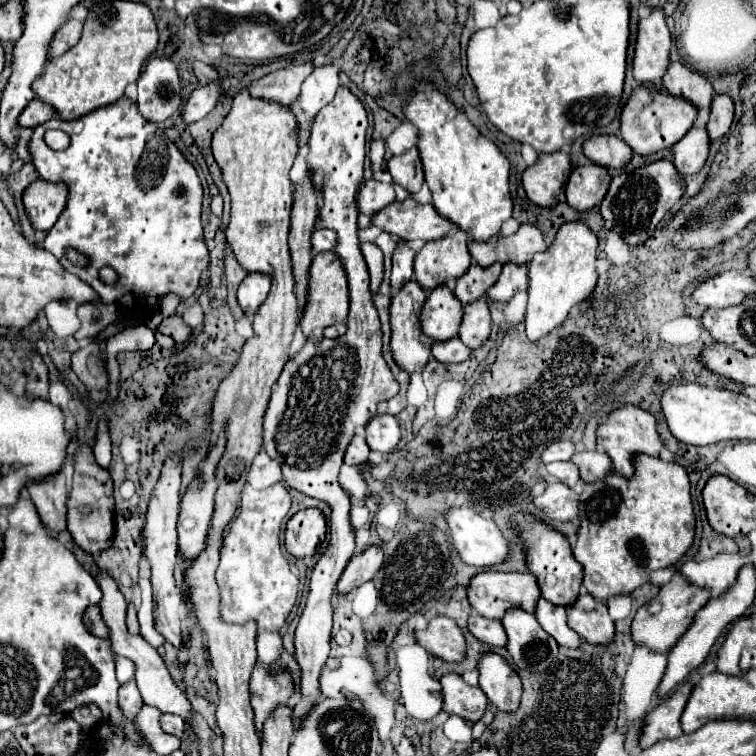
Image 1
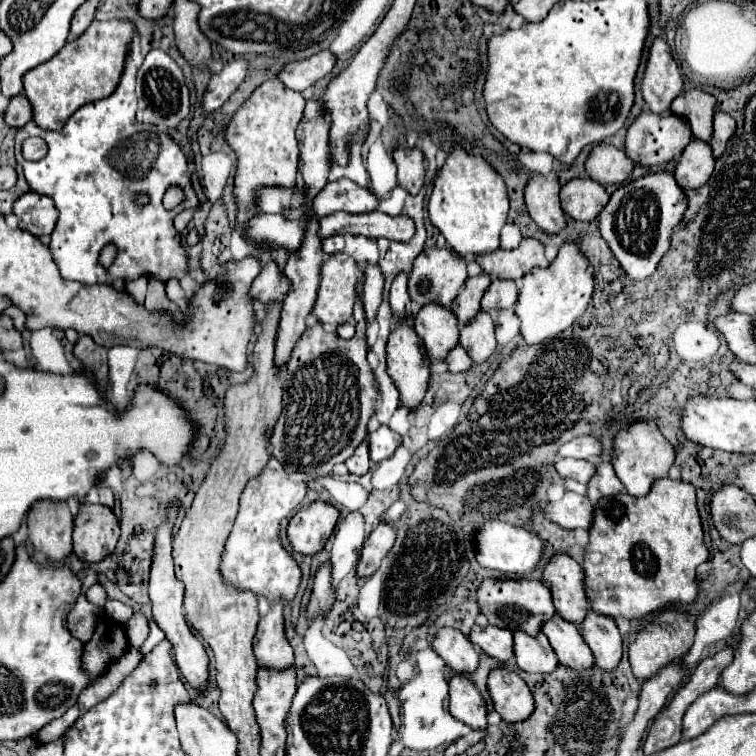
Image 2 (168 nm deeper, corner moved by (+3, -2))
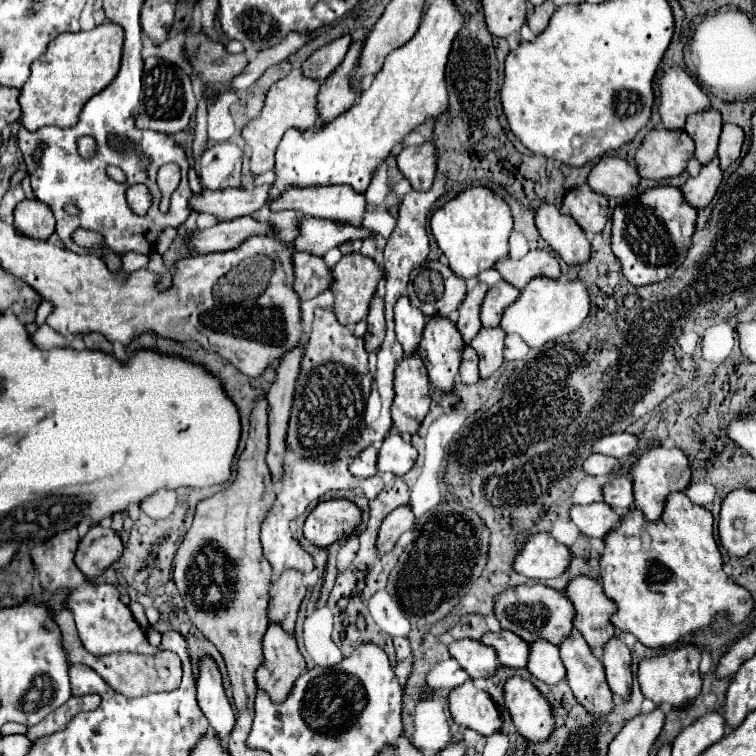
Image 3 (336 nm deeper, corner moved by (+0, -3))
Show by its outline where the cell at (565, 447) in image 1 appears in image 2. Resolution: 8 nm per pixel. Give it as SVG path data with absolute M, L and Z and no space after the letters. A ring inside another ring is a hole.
M577 436L565 446L561 446L559 452L561 458L585 458L585 460L595 460L601 456L601 442L597 436Z

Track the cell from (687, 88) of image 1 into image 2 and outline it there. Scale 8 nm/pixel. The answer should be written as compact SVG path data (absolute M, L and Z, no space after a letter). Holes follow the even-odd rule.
M687 90L681 98L677 98L671 106L673 114L687 120L691 126L693 138L709 142L713 134L713 114L715 114L715 98L701 90Z

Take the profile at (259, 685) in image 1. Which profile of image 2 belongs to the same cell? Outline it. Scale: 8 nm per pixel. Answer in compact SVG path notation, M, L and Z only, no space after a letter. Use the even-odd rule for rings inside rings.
M275 600L269 606L269 612L259 620L257 634L255 634L255 656L259 660L259 666L273 666L273 668L285 668L293 666L293 648L285 636L285 624L283 624L283 608L285 600Z

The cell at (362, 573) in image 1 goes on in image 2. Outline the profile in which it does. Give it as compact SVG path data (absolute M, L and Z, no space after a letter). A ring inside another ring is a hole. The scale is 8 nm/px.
M379 522L377 528L371 532L371 536L365 540L361 550L361 560L357 566L357 574L371 576L379 570L383 556L391 550L397 534L395 528L389 522Z

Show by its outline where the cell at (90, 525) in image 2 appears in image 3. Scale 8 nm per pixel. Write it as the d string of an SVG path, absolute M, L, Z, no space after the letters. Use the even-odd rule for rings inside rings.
M92 525L80 539L76 551L76 565L86 577L98 577L122 555L120 535L108 527Z

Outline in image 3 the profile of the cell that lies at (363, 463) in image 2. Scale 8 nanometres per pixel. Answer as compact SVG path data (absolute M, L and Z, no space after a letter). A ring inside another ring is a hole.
M366 447L358 457L354 457L354 461L350 463L350 471L356 477L372 477L376 475L376 449L374 447Z

